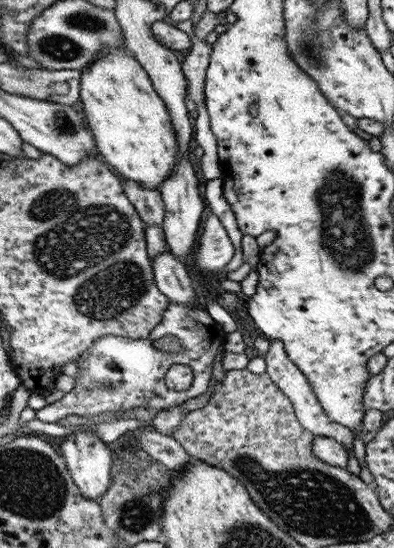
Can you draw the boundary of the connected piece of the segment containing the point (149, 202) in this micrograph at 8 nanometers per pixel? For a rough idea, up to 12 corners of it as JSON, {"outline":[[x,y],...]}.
{"outline":[[124,179],[123,191],[144,227],[161,227],[164,204],[159,190]]}

